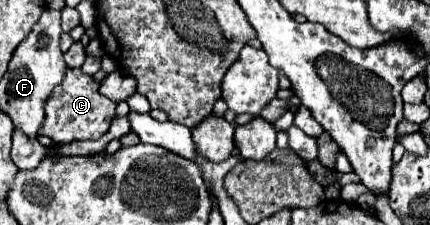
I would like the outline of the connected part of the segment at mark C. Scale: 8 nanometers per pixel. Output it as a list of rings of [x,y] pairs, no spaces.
[[[68,68],[62,84],[54,88],[50,100],[46,100],[46,116],[38,134],[52,138],[56,144],[98,140],[100,136],[104,136],[116,116],[116,102],[102,96],[98,88],[100,84],[92,76],[84,74],[80,68]]]

